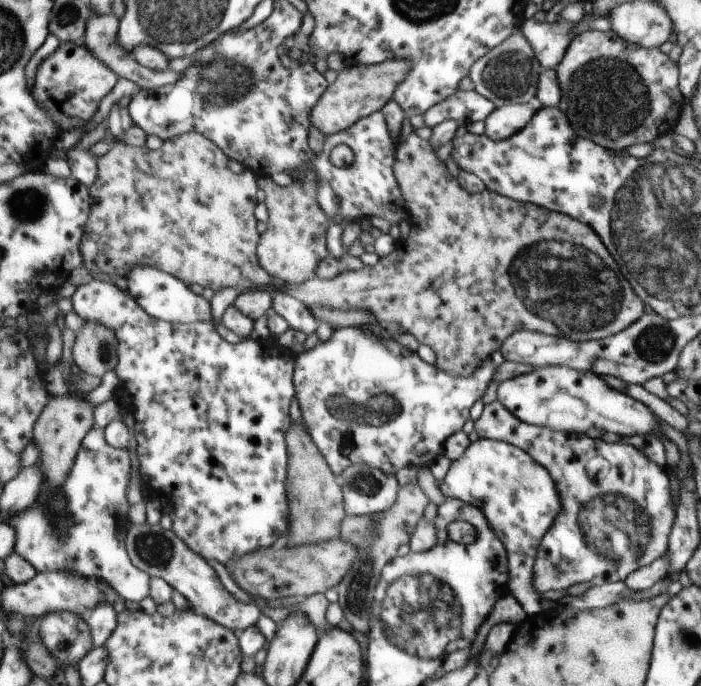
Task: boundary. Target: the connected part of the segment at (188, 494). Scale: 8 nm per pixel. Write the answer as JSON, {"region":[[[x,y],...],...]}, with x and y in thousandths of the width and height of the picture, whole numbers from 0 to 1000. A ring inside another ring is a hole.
{"region":[[[136,404],[130,411],[113,417],[103,434],[104,452],[121,469],[141,471],[165,484],[171,496],[168,515],[171,519],[164,545],[173,563],[181,567],[188,577],[190,602],[197,615],[193,615],[194,641],[193,659],[197,668],[197,681],[204,691],[208,707],[215,708],[224,723],[230,723],[233,738],[230,746],[240,748],[245,758],[245,771],[281,806],[295,816],[310,816],[321,822],[335,812],[359,808],[371,799],[388,797],[399,793],[414,773],[414,726],[411,723],[411,646],[409,633],[417,617],[412,609],[415,583],[422,577],[419,541],[422,536],[422,517],[414,507],[384,496],[361,493],[347,494],[342,500],[324,499],[315,493],[304,471],[295,468],[282,471],[243,471],[241,468],[215,461],[181,423],[167,420],[151,405]]]}

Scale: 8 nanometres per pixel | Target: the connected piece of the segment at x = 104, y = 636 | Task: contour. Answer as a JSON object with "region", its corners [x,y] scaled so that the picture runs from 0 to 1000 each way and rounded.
{"region":[[[147,876],[118,899],[130,917],[130,948],[147,943],[168,911],[168,894],[164,886],[155,876]]]}

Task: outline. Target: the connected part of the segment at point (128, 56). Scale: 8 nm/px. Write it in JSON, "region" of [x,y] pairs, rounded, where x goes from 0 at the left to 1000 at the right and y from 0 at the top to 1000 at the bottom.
{"region":[[[131,17],[131,23],[126,29],[126,44],[123,47],[118,61],[138,80],[150,93],[155,95],[171,114],[180,114],[188,117],[200,125],[201,130],[223,130],[227,127],[241,125],[250,122],[254,117],[258,117],[260,106],[247,105],[240,102],[218,102],[204,96],[191,82],[191,77],[183,74],[170,60],[168,47],[171,42],[171,29],[158,22],[136,22]]]}

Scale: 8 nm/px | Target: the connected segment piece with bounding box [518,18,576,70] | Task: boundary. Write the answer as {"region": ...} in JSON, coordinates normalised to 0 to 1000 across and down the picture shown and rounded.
{"region":[[[757,26],[752,28],[739,44],[755,58],[775,102],[792,102],[805,83],[815,57],[822,51],[817,47],[819,36],[806,28],[790,34],[777,31],[766,34]]]}

